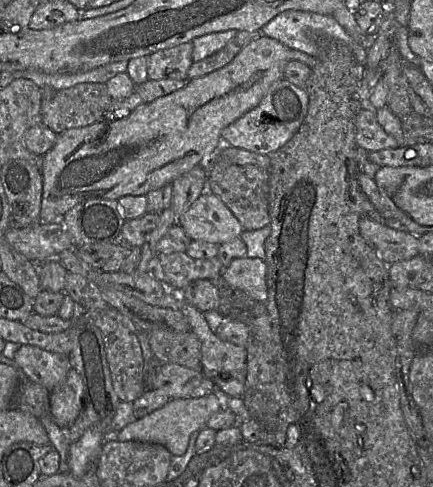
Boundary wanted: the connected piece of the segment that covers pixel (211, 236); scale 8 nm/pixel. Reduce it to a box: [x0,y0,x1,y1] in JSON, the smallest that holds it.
[177,191,243,245]

